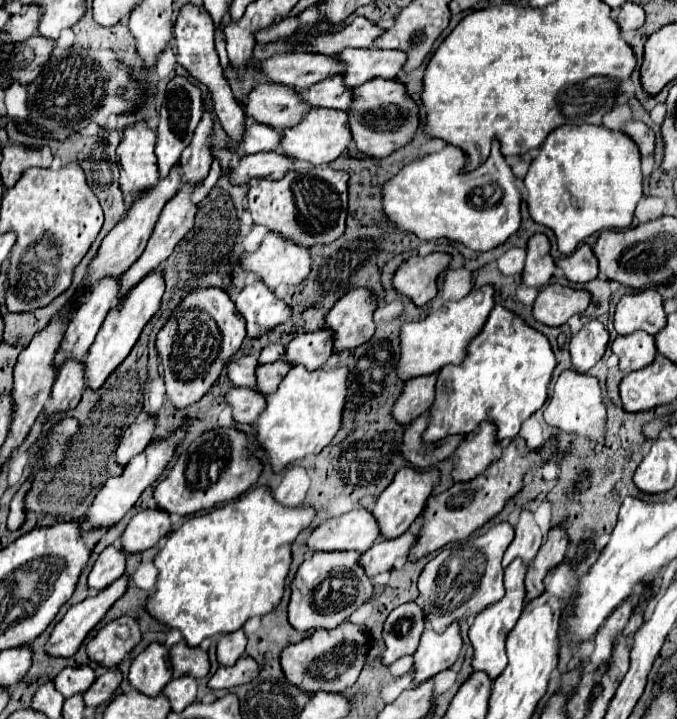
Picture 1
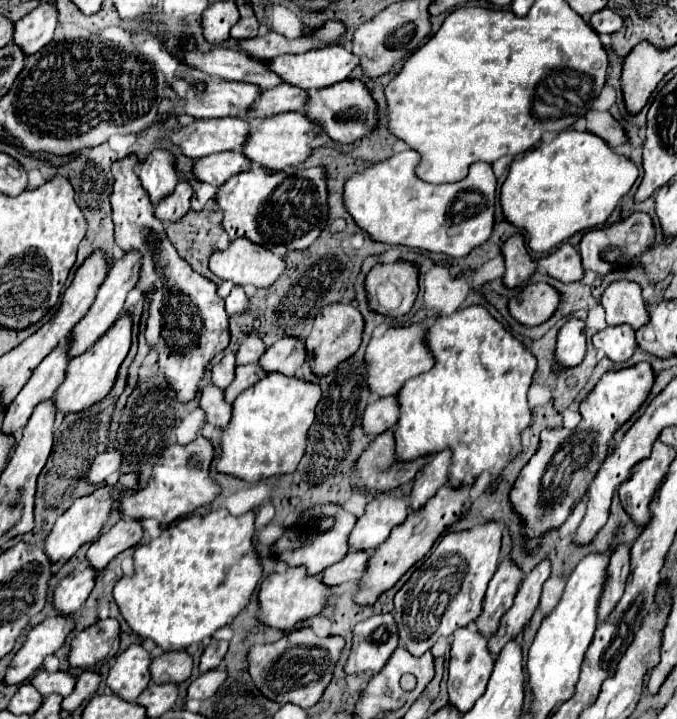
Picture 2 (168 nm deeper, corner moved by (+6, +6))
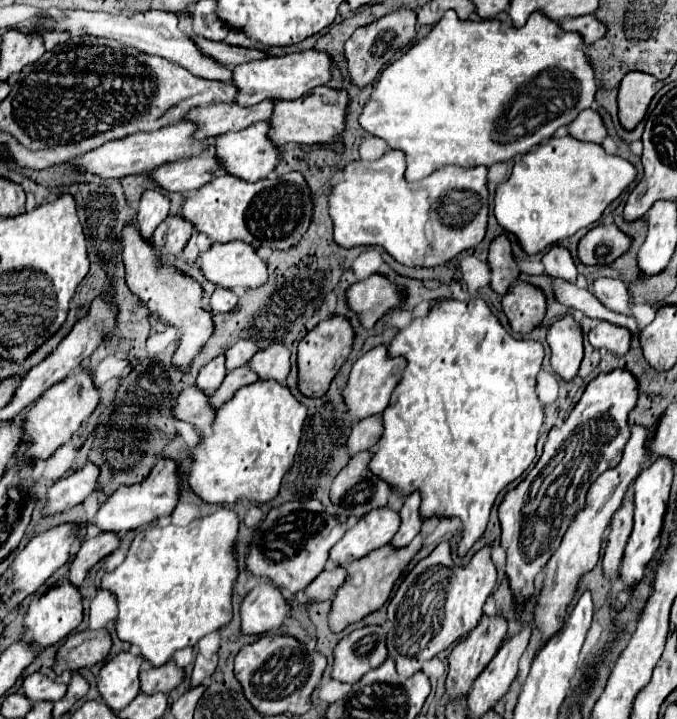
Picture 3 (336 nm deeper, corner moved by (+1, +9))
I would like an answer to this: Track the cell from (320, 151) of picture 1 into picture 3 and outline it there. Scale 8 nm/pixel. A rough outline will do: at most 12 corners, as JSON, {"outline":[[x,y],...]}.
{"outline":[[265,121],[217,135],[215,157],[243,181],[263,179],[281,151]]}

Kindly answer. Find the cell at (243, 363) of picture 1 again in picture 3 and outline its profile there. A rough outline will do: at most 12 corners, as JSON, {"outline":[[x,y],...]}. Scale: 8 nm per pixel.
{"outline":[[219,355],[201,367],[195,387],[213,393],[225,373]]}

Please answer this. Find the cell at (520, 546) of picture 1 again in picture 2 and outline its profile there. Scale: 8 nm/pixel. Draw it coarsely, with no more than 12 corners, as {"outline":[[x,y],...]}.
{"outline":[[502,560],[488,584],[480,632],[496,632],[500,616],[512,606],[520,566]]}

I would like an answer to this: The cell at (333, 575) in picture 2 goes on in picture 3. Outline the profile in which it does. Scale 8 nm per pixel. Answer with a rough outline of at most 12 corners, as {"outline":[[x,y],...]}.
{"outline":[[345,567],[325,569],[307,589],[309,603],[333,599]]}

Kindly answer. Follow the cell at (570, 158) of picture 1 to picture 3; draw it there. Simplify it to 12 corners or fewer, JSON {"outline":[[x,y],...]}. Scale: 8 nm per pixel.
{"outline":[[569,135],[495,191],[527,255],[593,225],[637,169]]}

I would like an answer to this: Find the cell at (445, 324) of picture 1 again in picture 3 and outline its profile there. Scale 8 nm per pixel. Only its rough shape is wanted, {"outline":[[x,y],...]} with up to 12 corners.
{"outline":[[387,347],[359,357],[341,391],[355,421],[379,415],[405,369]]}

